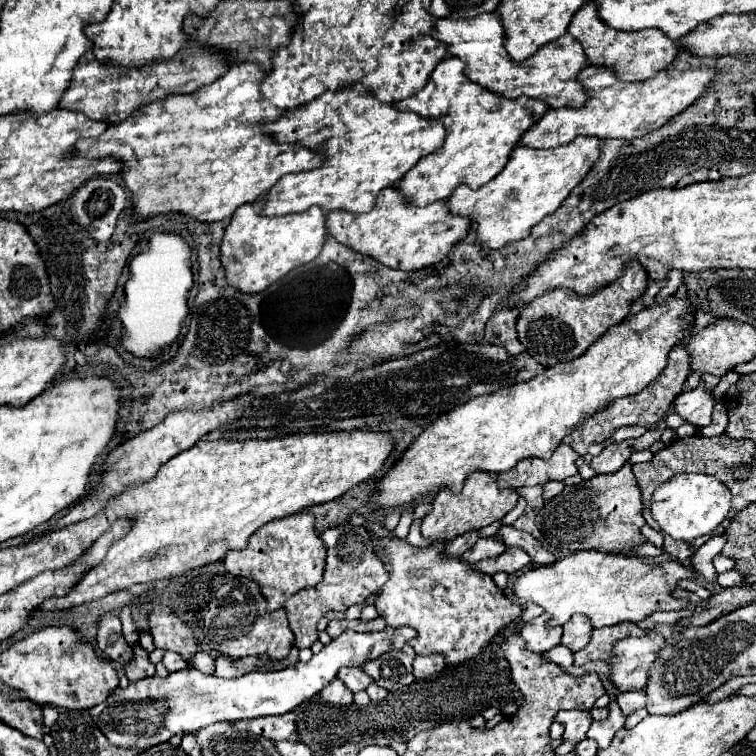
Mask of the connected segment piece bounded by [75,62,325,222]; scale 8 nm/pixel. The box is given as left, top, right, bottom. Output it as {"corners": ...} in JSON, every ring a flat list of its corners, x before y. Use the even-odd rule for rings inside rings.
{"corners":[[257,62,231,66,219,80,197,88,193,94,169,94,163,100,137,108,127,120,107,126,99,138,79,138,75,150,87,158,113,156,123,160,123,180,133,194,137,220,165,212,183,212,201,222,223,220,233,216,241,204,263,198,285,174,313,170,325,162,325,154,319,150,301,144,279,144,267,132,267,126,277,122,283,112,263,100,261,82,265,76,267,72]]}

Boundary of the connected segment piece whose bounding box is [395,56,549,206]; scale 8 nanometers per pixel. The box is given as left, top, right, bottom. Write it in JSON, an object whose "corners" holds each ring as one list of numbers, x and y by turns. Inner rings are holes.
{"corners":[[457,56,441,60,423,90,395,104,399,110,411,110,425,118,439,118,447,130,445,144,433,154,421,158,417,166,397,184,397,188,419,206,447,200,463,182,475,190,493,180,509,162,509,156,521,136,549,110,549,106,537,98,519,96,509,100,477,86,467,78,465,62]]}

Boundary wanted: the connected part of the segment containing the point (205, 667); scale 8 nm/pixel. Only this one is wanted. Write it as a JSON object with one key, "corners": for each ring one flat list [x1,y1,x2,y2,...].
{"corners":[[197,652,197,654,191,658,191,664,193,664,195,668,199,668,201,672,213,674,213,664,215,664,215,660,213,660,213,656,209,656,207,652]]}

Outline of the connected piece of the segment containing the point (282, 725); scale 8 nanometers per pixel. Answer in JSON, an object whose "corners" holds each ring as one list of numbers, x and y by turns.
{"corners":[[287,712,287,714,281,714,281,716,253,718,249,722,233,722,233,728,241,730,241,732,255,734,255,736,265,736,273,742,287,740,295,732,295,714]]}

